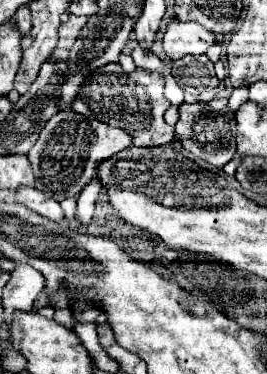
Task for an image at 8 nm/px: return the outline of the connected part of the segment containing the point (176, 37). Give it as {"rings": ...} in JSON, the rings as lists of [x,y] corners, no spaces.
{"rings":[[[173,18],[163,32],[161,46],[169,60],[179,60],[185,54],[205,54],[213,42],[215,34],[197,22],[179,22]]]}

